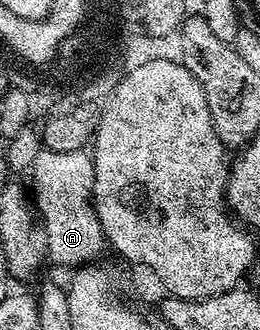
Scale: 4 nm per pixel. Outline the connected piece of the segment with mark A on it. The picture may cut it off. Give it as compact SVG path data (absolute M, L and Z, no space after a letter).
M44 149L39 151L37 160L34 161L31 177L33 177L33 185L31 184L33 198L43 219L48 238L46 247L50 262L80 267L98 260L95 258L102 253L103 249L106 250L107 242L94 207L95 164L92 156L84 150L49 151Z

